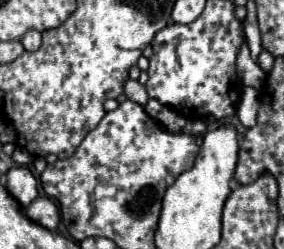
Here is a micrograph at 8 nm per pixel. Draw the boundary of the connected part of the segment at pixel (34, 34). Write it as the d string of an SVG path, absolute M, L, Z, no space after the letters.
M30 29L24 37L22 37L22 45L26 51L36 51L40 47L40 39L42 39L42 33L36 31L36 29Z

